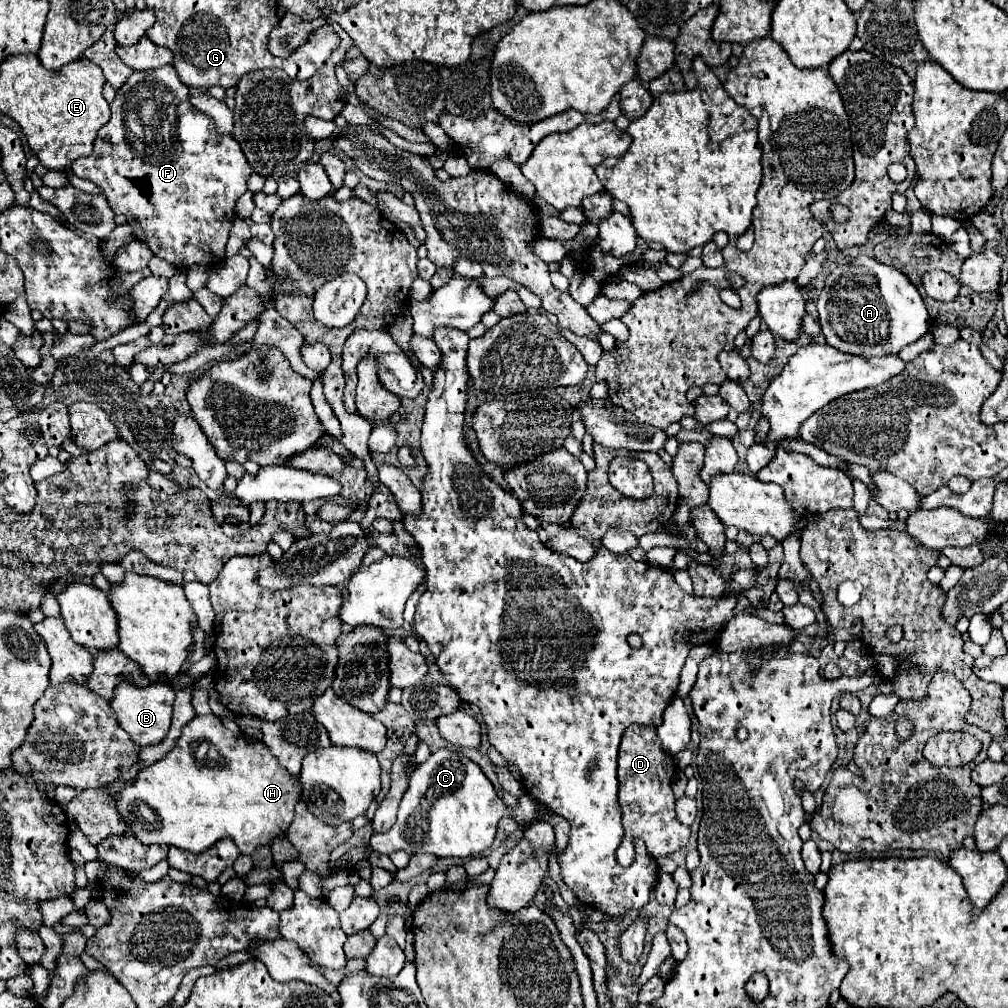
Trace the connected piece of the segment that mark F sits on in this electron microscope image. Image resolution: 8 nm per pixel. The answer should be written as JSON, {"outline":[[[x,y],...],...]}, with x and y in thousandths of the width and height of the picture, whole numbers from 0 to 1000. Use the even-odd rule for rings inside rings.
{"outline":[[[170,64],[126,78],[110,102],[108,122],[96,132],[92,152],[76,158],[70,170],[94,182],[108,205],[126,215],[134,235],[146,241],[154,255],[164,257],[176,267],[188,267],[189,263],[213,265],[221,261],[223,241],[233,217],[233,201],[245,189],[245,178],[251,172],[237,142],[229,134],[215,134],[211,118],[189,106],[188,88]]]}

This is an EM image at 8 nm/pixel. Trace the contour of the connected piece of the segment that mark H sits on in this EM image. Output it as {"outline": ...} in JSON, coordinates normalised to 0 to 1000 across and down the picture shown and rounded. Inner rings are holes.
{"outline":[[[195,709],[189,717],[186,717],[186,719],[182,721],[182,729],[180,729],[180,733],[176,735],[176,741],[174,741],[172,745],[168,745],[162,753],[158,753],[158,755],[154,755],[152,759],[144,761],[144,763],[138,767],[136,775],[130,777],[128,781],[124,781],[124,783],[120,785],[118,807],[120,807],[122,814],[128,818],[128,824],[130,824],[140,836],[144,836],[144,838],[168,838],[168,840],[178,840],[178,842],[189,844],[189,846],[201,846],[201,844],[205,844],[207,840],[211,840],[215,834],[227,830],[227,832],[231,832],[231,836],[237,840],[239,846],[251,848],[257,840],[267,840],[269,834],[271,834],[275,828],[285,826],[285,820],[289,818],[289,814],[291,814],[291,811],[293,811],[293,797],[299,795],[299,785],[301,785],[301,781],[299,781],[297,771],[289,769],[283,761],[279,761],[277,755],[273,753],[273,749],[269,749],[269,745],[265,743],[265,739],[263,739],[261,735],[245,733],[245,731],[241,731],[239,727],[227,725],[227,723],[219,717],[219,713],[217,713],[215,709],[201,709],[201,711]]]}

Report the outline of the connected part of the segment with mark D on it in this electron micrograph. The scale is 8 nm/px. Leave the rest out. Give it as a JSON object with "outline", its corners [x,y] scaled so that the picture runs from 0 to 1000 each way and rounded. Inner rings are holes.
{"outline":[[[626,719],[614,741],[614,797],[618,803],[620,832],[612,842],[612,854],[624,858],[628,854],[628,832],[636,830],[646,850],[658,850],[674,844],[684,834],[684,820],[670,811],[670,791],[666,777],[670,771],[668,751],[656,743],[652,723],[642,719]]]}

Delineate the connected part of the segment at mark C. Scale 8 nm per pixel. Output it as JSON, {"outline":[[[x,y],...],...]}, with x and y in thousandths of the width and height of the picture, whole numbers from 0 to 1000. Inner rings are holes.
{"outline":[[[436,743],[428,747],[428,751],[410,765],[406,773],[406,783],[402,785],[398,799],[396,799],[394,816],[384,826],[372,826],[366,836],[370,844],[378,844],[378,846],[392,846],[400,842],[406,848],[428,846],[436,852],[465,850],[487,840],[491,832],[493,816],[499,811],[499,807],[501,807],[501,799],[495,793],[487,775],[479,769],[479,765],[467,753],[445,743]]]}

